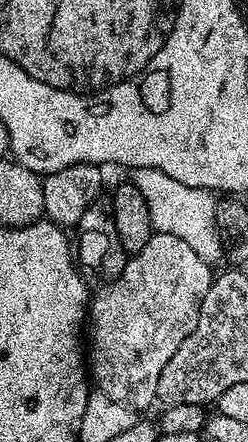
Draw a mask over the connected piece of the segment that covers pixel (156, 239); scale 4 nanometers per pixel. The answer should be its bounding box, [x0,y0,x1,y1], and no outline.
[89,232,213,411]

